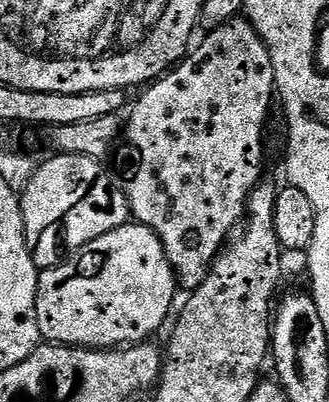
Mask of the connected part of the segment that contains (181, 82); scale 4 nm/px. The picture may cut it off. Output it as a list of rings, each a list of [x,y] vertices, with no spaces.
[[[244,18],[229,20],[223,26],[212,29],[206,36],[209,37],[197,49],[194,47],[176,67],[166,72],[164,76],[152,81],[142,91],[146,92],[138,98],[137,105],[134,106],[129,120],[127,116],[124,121],[123,135],[115,149],[115,160],[117,156],[115,172],[119,177],[121,189],[125,191],[132,219],[138,224],[146,224],[163,242],[177,283],[185,290],[199,287],[209,277],[209,269],[213,267],[213,261],[220,256],[227,241],[234,235],[233,227],[246,219],[249,196],[263,179],[261,171],[265,168],[265,123],[269,120],[269,111],[272,110],[273,104],[275,108],[271,54],[267,54],[267,46],[261,41],[255,29],[250,26],[249,21]]]

